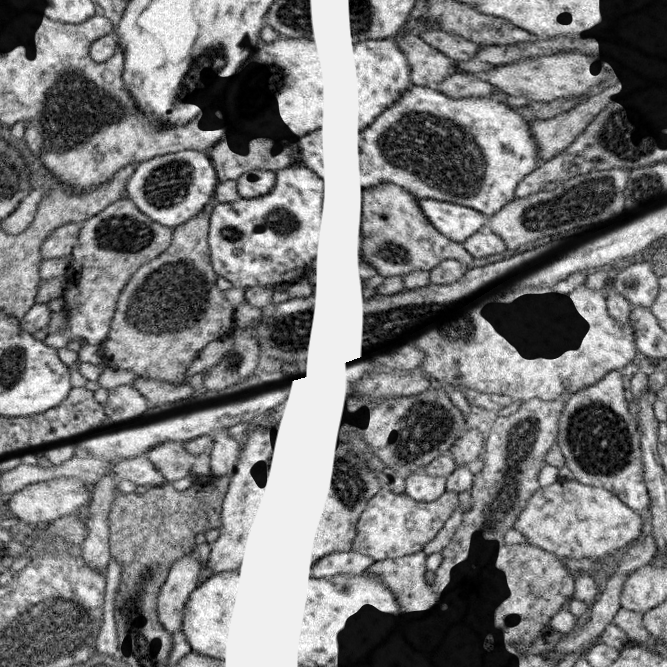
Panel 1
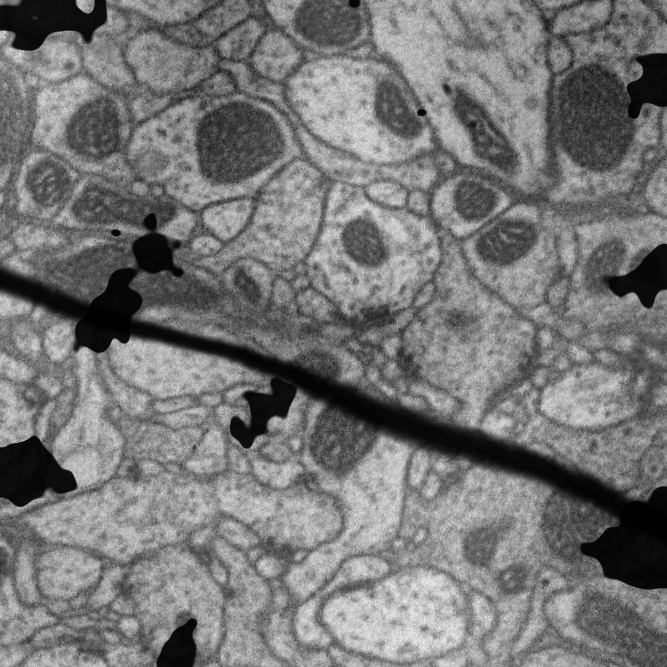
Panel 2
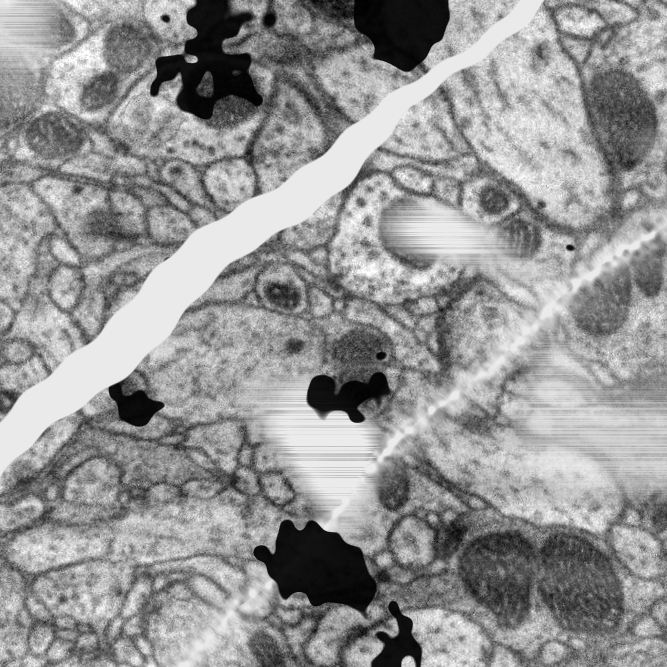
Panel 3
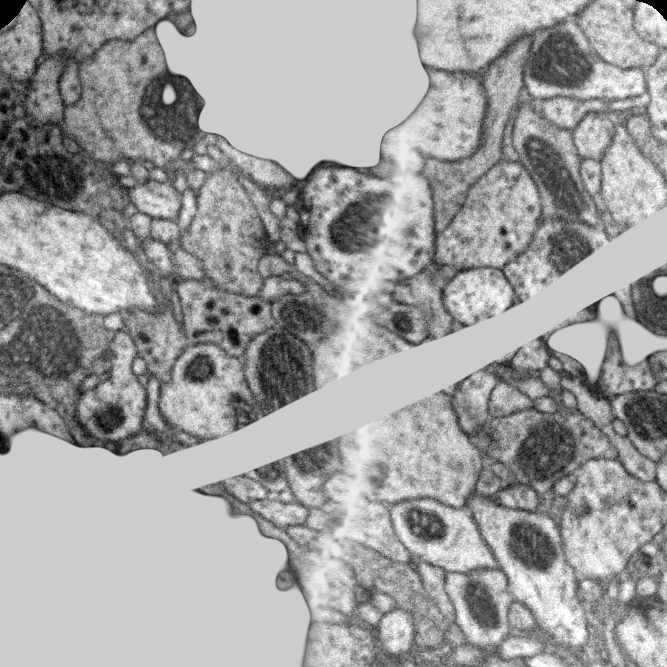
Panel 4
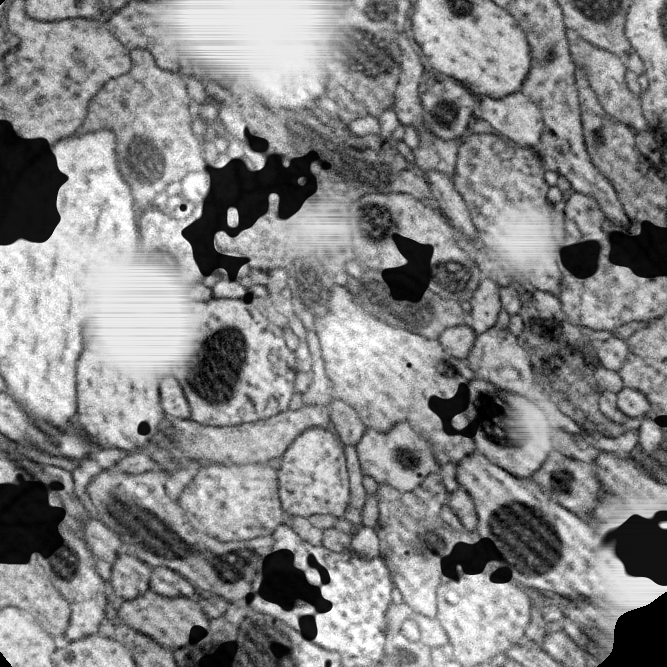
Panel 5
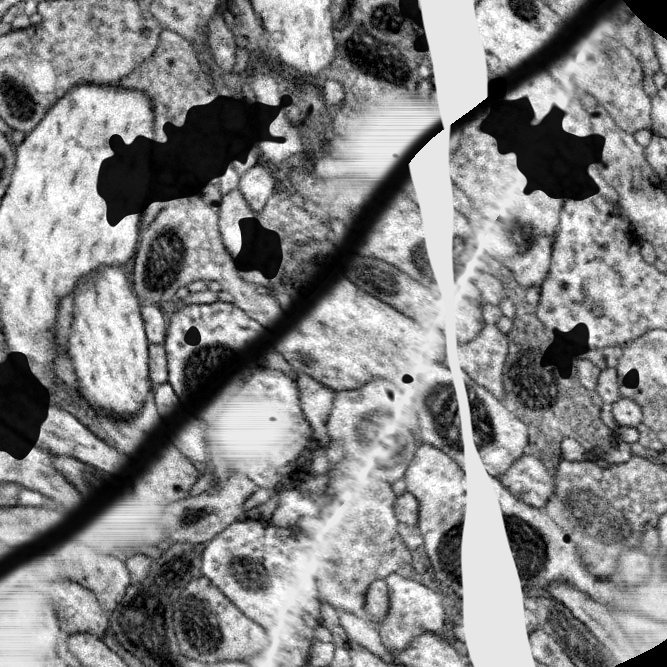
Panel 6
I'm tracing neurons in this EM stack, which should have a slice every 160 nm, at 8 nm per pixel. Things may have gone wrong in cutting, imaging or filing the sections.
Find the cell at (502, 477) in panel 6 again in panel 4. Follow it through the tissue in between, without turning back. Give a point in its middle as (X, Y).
(480, 598)

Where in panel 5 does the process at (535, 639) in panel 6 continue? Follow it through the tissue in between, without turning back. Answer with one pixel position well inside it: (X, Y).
(558, 644)

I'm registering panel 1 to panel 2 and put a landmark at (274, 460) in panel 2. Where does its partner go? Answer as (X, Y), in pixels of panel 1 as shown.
(425, 473)

